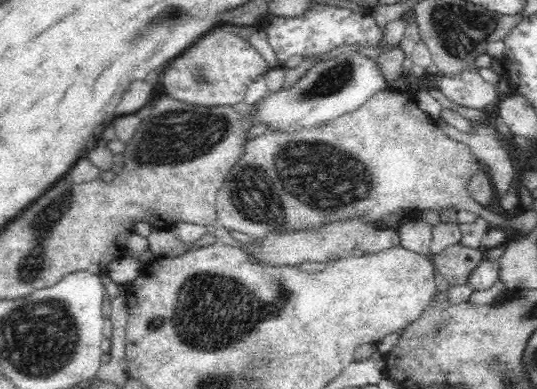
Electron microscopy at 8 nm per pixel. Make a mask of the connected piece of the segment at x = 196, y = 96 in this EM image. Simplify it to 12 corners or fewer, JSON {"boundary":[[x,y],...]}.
{"boundary":[[208,30],[159,76],[190,105],[243,104],[269,67],[237,33]]}

